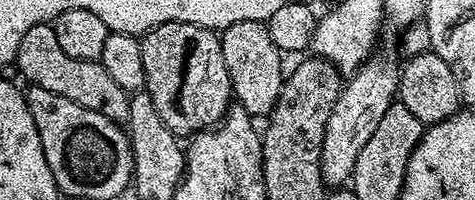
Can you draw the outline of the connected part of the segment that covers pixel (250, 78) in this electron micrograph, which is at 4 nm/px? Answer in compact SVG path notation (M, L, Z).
M242 20L239 24L230 24L230 28L220 34L220 43L222 60L226 60L226 72L232 81L235 101L253 116L271 114L284 87L286 65L274 40L270 40L267 25L258 20Z

